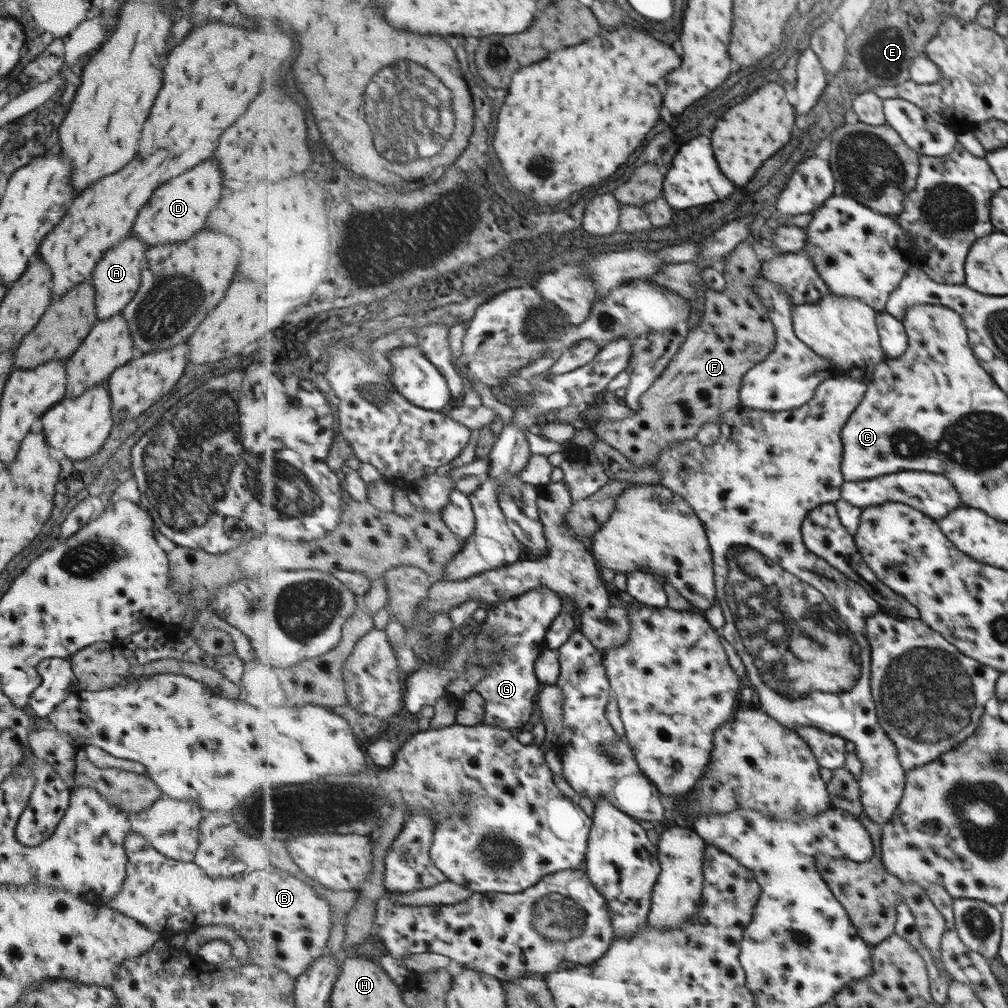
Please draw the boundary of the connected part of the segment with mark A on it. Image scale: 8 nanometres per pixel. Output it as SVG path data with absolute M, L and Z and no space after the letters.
M125 236L117 242L117 246L109 248L95 263L92 270L92 287L94 288L94 301L96 318L103 320L119 313L130 302L139 284L139 270L144 264L144 256L147 246L137 240L135 236Z

